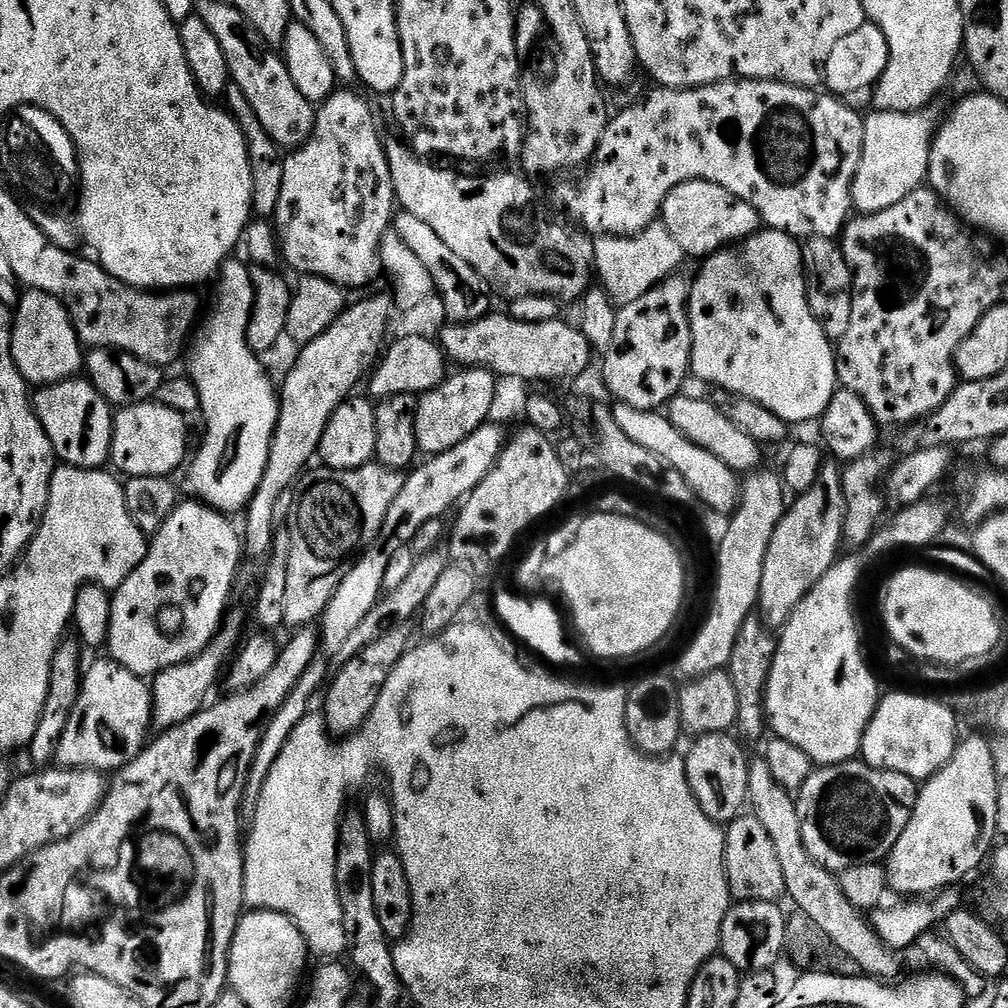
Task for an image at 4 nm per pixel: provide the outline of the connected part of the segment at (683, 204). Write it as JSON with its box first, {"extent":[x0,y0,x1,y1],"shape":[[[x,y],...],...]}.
{"extent":[659,180,762,258],"shape":[[[687,180],[674,186],[674,190],[666,194],[659,219],[688,258],[710,257],[722,248],[740,243],[747,236],[755,236],[762,228],[758,210],[754,210],[750,202],[742,202],[742,198],[730,194],[730,190],[705,180]]]}

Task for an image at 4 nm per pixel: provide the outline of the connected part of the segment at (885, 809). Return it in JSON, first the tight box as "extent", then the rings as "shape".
{"extent":[796,760,917,874],"shape":[[[862,760],[817,767],[800,787],[796,802],[802,826],[802,842],[806,842],[806,850],[810,850],[810,858],[814,858],[814,862],[837,874],[850,866],[887,861],[892,847],[898,838],[902,838],[902,830],[906,830],[914,814],[917,795],[917,781],[911,780],[906,774],[872,768]]]}

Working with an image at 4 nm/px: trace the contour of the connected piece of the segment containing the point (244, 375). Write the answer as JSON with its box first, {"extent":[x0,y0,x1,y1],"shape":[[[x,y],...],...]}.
{"extent":[186,259,280,513],"shape":[[[236,259],[225,260],[220,268],[218,279],[215,281],[216,297],[213,298],[209,308],[207,305],[186,348],[186,361],[188,360],[186,376],[197,388],[200,399],[198,412],[200,416],[204,415],[204,442],[197,454],[195,451],[191,457],[187,468],[189,467],[190,495],[197,496],[202,503],[209,504],[220,512],[243,513],[262,482],[262,474],[266,474],[270,442],[274,438],[280,413],[280,397],[273,377],[261,364],[261,357],[248,345],[248,318],[254,299],[254,276],[251,271],[248,273],[248,268],[242,261]]]}

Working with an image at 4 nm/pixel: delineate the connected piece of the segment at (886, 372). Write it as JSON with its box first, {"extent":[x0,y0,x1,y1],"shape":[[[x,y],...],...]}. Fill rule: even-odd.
{"extent":[835,186,1005,426],"shape":[[[928,186],[914,190],[909,196],[902,198],[902,202],[898,202],[898,206],[890,206],[890,210],[882,210],[869,216],[860,214],[849,219],[842,233],[842,247],[848,269],[852,272],[854,314],[850,314],[850,330],[846,330],[846,338],[842,338],[835,349],[836,378],[840,388],[858,394],[858,398],[862,398],[862,402],[866,402],[866,406],[877,424],[881,426],[887,426],[887,424],[915,425],[939,410],[958,386],[954,363],[958,346],[962,342],[966,342],[966,338],[974,330],[974,326],[978,326],[978,322],[986,314],[986,310],[990,310],[995,304],[999,304],[1005,299],[1004,268],[1000,265],[1000,260],[996,257],[991,243],[993,244],[991,239],[969,230],[964,221],[941,200],[940,195],[933,192]]]}

